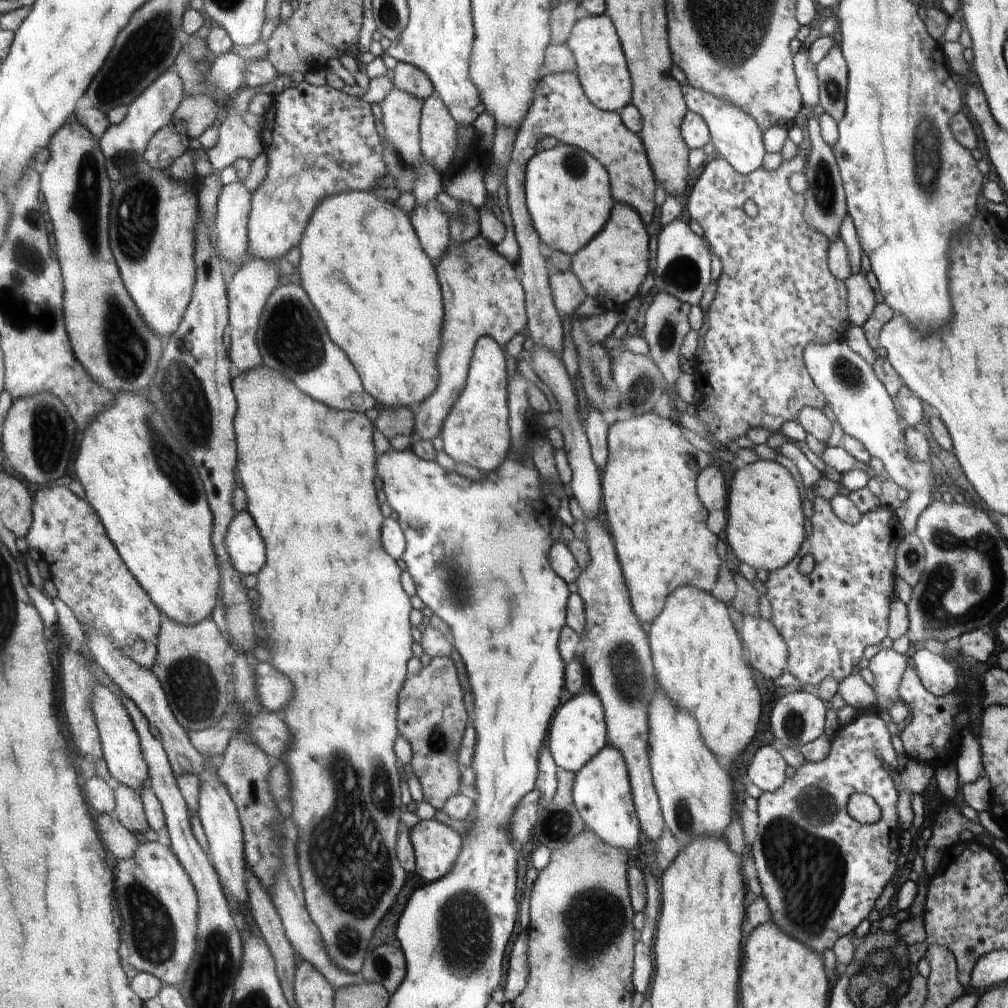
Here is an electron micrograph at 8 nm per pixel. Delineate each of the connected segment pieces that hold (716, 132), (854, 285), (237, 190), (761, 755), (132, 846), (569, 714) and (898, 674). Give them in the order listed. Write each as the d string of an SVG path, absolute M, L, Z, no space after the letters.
M688 83L682 84L681 90L684 92L684 99L689 104L689 109L705 119L711 136L710 143L720 157L726 159L730 166L742 175L754 173L762 167L762 160L766 153L763 132L757 120L748 111L742 110L728 98L718 98L716 94L710 94L709 91L700 90Z
M859 270L845 280L849 296L849 314L856 326L864 328L878 306L876 292L870 286L866 275Z
M238 178L234 183L223 188L218 202L216 230L218 230L217 247L221 256L232 262L249 256L249 213L252 212L252 192L244 179Z
M766 745L759 748L752 757L747 777L751 784L763 792L778 790L786 778L787 762L779 753L777 746Z
M97 814L98 830L102 832L102 840L116 860L132 860L138 856L140 842L133 832L128 830L117 815Z
M582 691L566 697L558 707L550 725L548 750L557 768L577 773L608 744L608 727L605 724L604 704L595 693Z
M882 648L865 665L874 674L876 702L882 708L888 708L894 700L899 700L898 684L908 667L909 656L902 656L894 649Z

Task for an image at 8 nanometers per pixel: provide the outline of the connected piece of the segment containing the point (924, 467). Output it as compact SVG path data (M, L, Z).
M845 340L830 342L830 344L811 342L805 348L804 360L809 374L813 377L813 382L829 400L830 408L840 422L844 434L859 440L871 457L882 461L889 478L908 491L908 497L894 511L901 519L905 534L914 532L918 518L932 504L930 486L934 482L934 476L928 464L920 464L920 460L914 460L914 456L910 454L909 442L906 434L902 438L902 432L898 426L898 414L892 406L890 396L886 394L886 388L874 376L872 368L856 352L852 352L846 346Z

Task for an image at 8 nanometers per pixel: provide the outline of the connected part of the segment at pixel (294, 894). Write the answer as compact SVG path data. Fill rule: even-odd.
M292 816L286 819L286 826L282 826L282 830L284 832L282 835L282 844L284 844L284 854L286 854L285 869L282 870L281 876L278 877L278 886L277 889L274 890L274 894L272 894L271 901L274 904L274 908L276 908L276 912L278 912L278 916L280 916L286 938L290 941L293 950L302 956L301 960L313 963L314 966L325 975L325 978L334 988L340 988L340 986L344 988L344 986L356 984L360 982L362 978L350 974L350 972L340 970L340 968L332 962L332 958L330 958L328 952L326 952L326 946L324 946L324 942L322 942L322 936L320 936L318 927L312 922L309 912L307 911L295 848L295 842L299 839L299 831L296 822L292 820Z

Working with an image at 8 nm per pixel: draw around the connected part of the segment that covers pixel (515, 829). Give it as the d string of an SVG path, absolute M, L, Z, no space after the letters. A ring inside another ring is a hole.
M534 788L518 802L514 816L512 816L512 836L514 836L514 848L520 850L522 844L526 844L528 836L532 834L533 826L538 816L538 802L540 792Z

